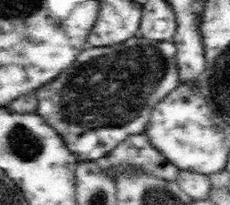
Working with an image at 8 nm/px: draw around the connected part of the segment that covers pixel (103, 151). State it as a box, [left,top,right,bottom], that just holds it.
[35,35,181,162]

